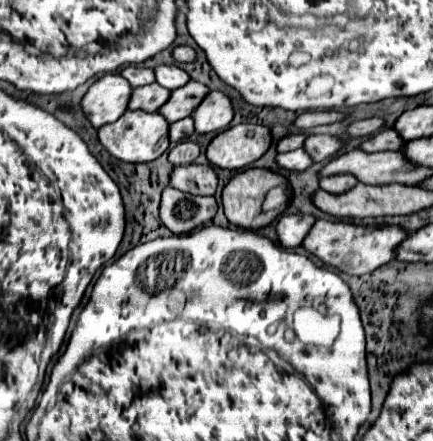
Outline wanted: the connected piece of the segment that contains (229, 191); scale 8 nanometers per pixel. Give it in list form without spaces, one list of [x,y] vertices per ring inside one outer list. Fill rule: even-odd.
[[[250,167],[250,169],[244,169],[244,171],[236,173],[228,181],[228,185],[224,187],[224,191],[222,191],[222,207],[224,207],[226,219],[232,225],[242,227],[242,229],[262,229],[266,225],[270,225],[286,209],[286,205],[280,205],[280,207],[276,207],[272,211],[262,211],[260,207],[262,207],[262,201],[264,201],[266,193],[270,189],[278,187],[280,183],[282,183],[282,177],[276,175],[276,173],[272,173],[272,171],[268,171],[268,169],[254,169],[254,167]]]

